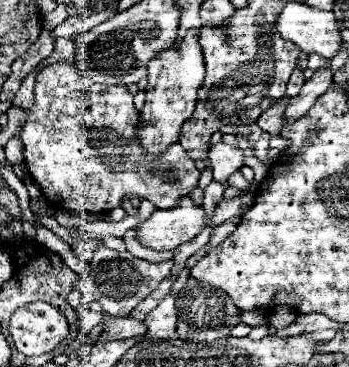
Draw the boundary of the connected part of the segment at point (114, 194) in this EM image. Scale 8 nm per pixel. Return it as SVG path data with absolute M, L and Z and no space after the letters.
M53 63L53 65L47 65L45 69L41 69L39 77L37 77L37 83L35 83L35 103L31 109L27 109L27 119L21 127L21 143L23 143L23 149L25 149L25 165L29 167L29 173L33 177L33 181L41 187L43 191L43 197L55 207L55 209L61 209L61 211L87 211L87 213L107 213L115 207L121 205L123 197L125 195L139 195L139 197L145 197L149 199L157 209L165 209L165 207L175 207L175 203L189 195L191 189L197 185L199 181L199 167L193 159L187 157L187 151L179 145L179 143L173 143L169 145L169 149L161 155L153 155L153 153L147 153L143 149L143 145L139 143L139 137L137 137L137 127L139 127L139 111L135 109L133 105L133 95L129 93L129 89L125 85L99 85L99 83L93 83L91 79L87 79L83 73L79 73L77 65L75 63Z

